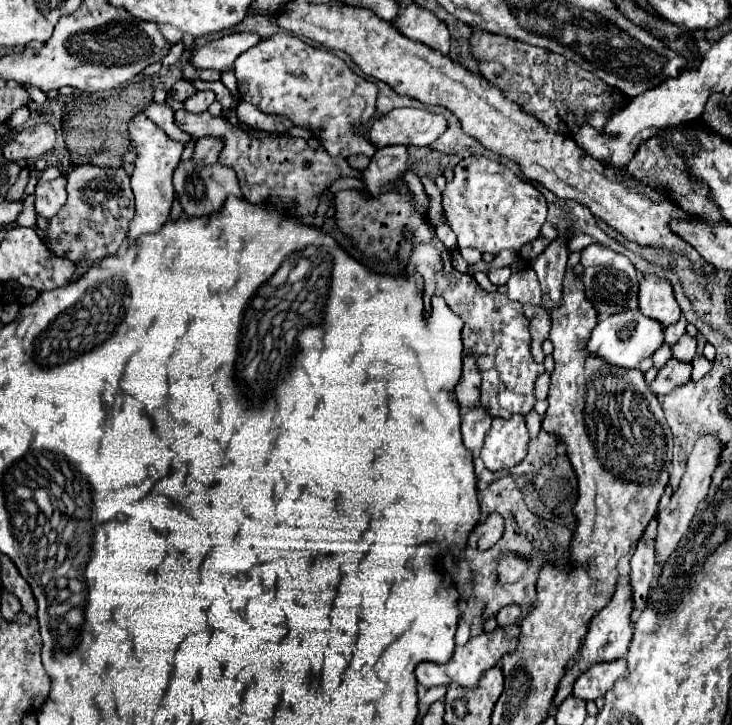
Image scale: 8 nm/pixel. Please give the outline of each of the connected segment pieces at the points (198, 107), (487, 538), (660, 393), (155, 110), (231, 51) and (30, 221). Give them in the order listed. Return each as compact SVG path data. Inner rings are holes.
M196 91L192 97L188 97L184 101L184 109L188 109L190 113L202 113L208 109L208 105L214 101L214 93L212 91Z
M490 515L484 523L480 523L476 527L476 531L480 533L480 541L478 541L478 549L486 551L490 549L504 533L504 521L500 515Z
M670 359L656 375L656 379L650 383L650 389L656 393L658 399L662 399L666 393L670 393L672 389L684 385L690 379L690 371L692 365L678 361L678 359Z
M152 101L148 107L146 107L146 111L144 111L160 129L164 129L166 133L170 133L170 137L176 137L176 141L180 141L180 143L184 143L184 145L188 145L190 143L190 135L188 133L184 133L176 123L174 123L174 111L172 111L172 107L168 105L168 103L156 103L156 101Z
M252 31L244 33L230 33L226 37L220 37L218 41L210 41L208 45L196 49L192 53L192 65L200 69L216 69L216 71L226 71L232 69L236 57L244 53L246 49L254 47L262 37Z
M29 195L24 200L24 208L19 217L17 218L17 224L20 226L34 228L36 227L36 211L34 207L35 195Z

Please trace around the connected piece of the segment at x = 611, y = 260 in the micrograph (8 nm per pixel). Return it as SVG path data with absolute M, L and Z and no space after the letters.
M588 245L582 251L584 275L586 275L586 297L592 301L600 315L612 315L620 311L636 311L636 295L638 295L638 273L628 257L606 249L604 245Z

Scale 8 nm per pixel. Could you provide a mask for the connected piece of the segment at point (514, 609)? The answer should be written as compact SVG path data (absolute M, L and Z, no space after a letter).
M512 603L512 605L506 605L506 607L502 607L498 613L496 613L496 621L498 621L498 625L502 627L502 625L510 625L510 623L516 623L518 619L520 619L520 605L516 605L516 603Z

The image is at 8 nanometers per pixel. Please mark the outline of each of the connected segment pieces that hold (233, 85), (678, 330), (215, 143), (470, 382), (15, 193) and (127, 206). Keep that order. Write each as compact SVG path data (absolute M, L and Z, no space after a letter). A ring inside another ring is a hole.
M226 71L221 73L221 81L232 93L236 100L240 100L238 93L238 83L233 71Z
M680 317L674 325L670 325L670 327L666 327L666 331L664 331L664 335L666 335L666 343L668 345L674 345L684 333L686 333L686 319L684 317Z
M202 137L196 143L196 151L194 151L194 161L202 163L202 165L210 165L218 161L218 155L222 151L224 141L220 137Z
M464 351L464 375L458 383L458 403L462 407L462 413L474 405L478 405L480 399L480 381L482 375L478 373L478 365L476 365L476 357L474 353Z
M24 169L24 171L20 173L18 183L16 183L14 187L10 187L10 191L8 191L8 195L6 195L6 201L18 201L18 199L22 197L22 193L24 193L26 181L28 181L28 169Z
M78 165L70 173L66 173L66 205L48 221L48 229L44 233L44 245L56 255L70 261L100 261L106 255L114 255L120 245L128 239L128 225L134 217L134 195L130 189L128 173L108 167L94 167L94 165Z

